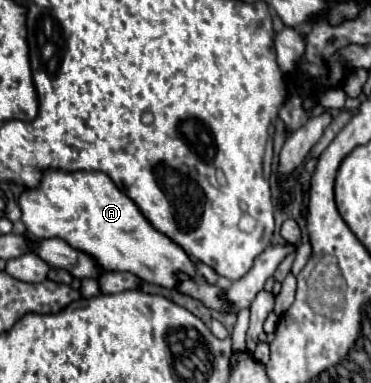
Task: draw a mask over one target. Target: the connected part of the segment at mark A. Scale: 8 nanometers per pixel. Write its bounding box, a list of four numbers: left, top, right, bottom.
[19,172,197,290]

